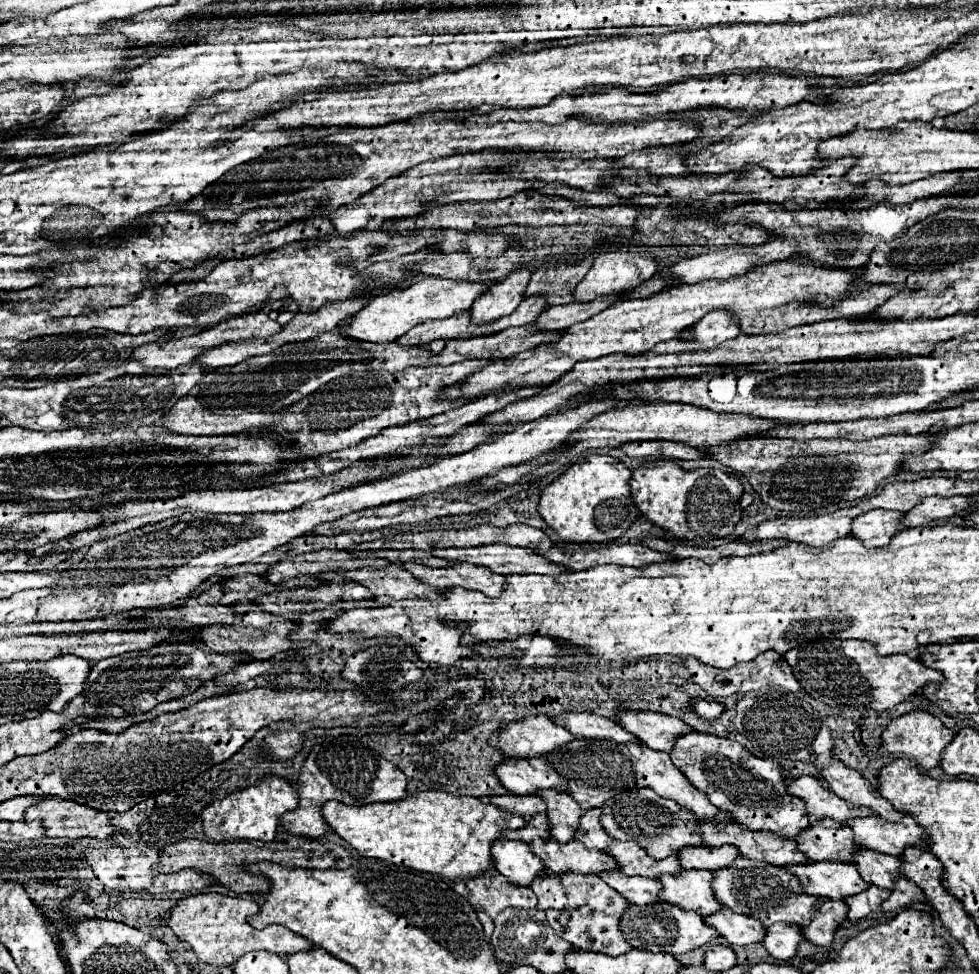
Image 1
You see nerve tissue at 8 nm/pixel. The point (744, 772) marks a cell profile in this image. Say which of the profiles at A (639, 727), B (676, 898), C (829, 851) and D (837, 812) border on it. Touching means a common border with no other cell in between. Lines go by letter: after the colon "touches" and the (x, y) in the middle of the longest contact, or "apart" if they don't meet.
A: touches (678, 738)
B: apart
C: touches (802, 831)
D: touches (800, 798)

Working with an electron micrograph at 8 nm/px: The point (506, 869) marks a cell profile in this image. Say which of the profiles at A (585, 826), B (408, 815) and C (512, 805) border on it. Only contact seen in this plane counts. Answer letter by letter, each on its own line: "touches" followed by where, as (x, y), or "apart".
A: apart
B: touches (492, 847)
C: apart

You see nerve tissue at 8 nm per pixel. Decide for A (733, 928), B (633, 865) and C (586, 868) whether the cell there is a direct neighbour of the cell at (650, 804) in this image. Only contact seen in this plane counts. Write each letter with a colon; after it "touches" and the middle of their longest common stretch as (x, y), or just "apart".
A: apart
B: touches (645, 850)
C: apart

